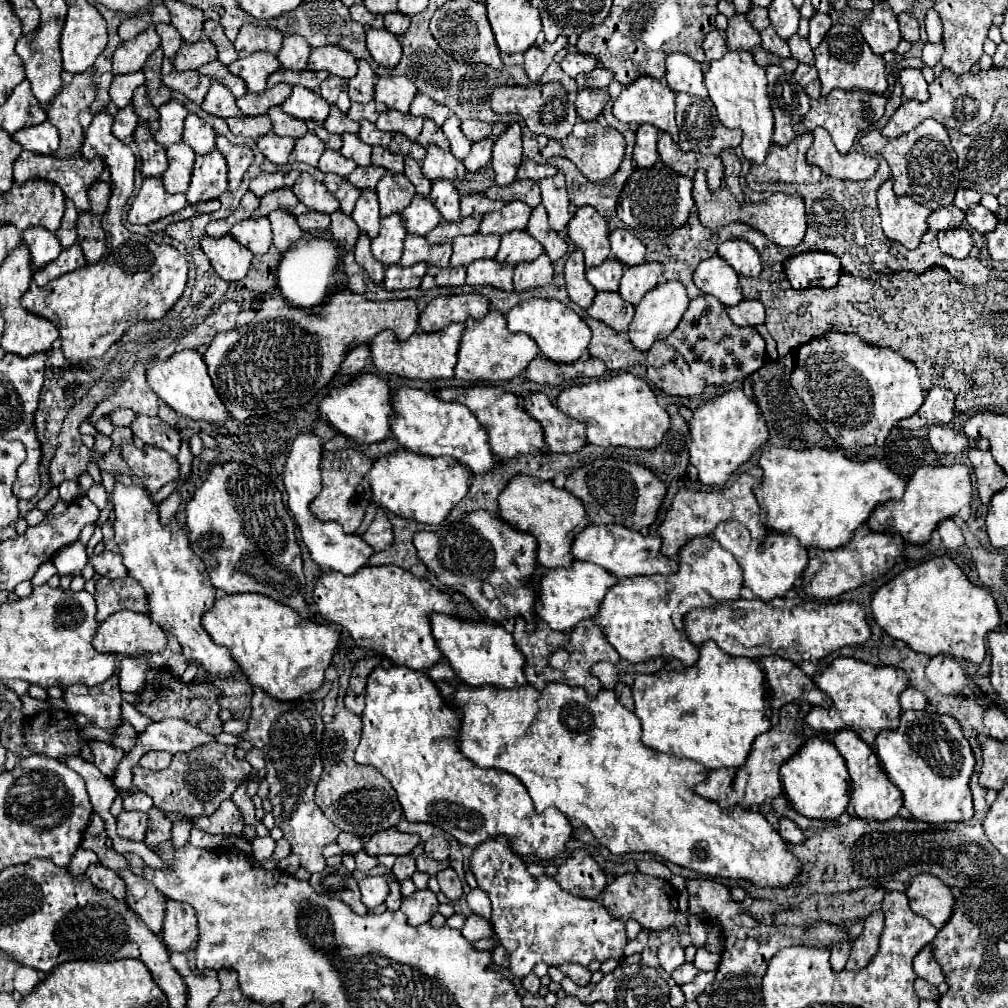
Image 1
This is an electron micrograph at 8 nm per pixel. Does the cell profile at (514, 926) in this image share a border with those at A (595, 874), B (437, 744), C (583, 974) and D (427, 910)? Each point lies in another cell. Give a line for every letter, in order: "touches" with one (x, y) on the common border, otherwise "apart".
A: touches (573, 893)
B: touches (503, 838)
C: touches (574, 963)
D: apart

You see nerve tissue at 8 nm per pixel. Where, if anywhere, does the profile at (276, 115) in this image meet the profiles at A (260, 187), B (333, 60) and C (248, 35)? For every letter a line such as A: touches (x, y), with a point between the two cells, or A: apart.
A: apart
B: apart
C: apart

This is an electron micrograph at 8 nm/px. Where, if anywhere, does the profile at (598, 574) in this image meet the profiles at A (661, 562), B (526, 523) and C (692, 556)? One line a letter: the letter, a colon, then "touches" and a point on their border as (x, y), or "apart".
A: touches (597, 565)
B: touches (555, 567)
C: touches (604, 596)

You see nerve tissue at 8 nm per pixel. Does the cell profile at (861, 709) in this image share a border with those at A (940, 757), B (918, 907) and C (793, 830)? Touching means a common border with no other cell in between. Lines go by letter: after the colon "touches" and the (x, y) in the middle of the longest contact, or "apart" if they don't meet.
A: touches (888, 728)
B: apart
C: apart

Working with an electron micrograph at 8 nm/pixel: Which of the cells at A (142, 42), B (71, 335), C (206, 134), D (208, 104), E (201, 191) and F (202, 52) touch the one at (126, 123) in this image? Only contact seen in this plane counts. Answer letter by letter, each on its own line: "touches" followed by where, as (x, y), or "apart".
A: apart
B: touches (114, 133)
C: apart
D: apart
E: apart
F: apart

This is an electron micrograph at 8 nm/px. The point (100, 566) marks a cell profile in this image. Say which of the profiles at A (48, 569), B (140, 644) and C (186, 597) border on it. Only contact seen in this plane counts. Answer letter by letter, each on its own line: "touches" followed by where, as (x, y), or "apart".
A: apart
B: apart
C: touches (124, 563)

